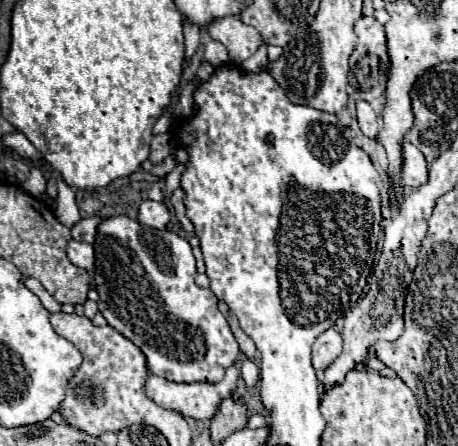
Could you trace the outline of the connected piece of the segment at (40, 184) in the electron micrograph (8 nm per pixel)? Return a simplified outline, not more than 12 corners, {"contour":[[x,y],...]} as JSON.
{"contour":[[30,165],[30,177],[22,185],[26,193],[38,197],[46,189],[40,167]]}

